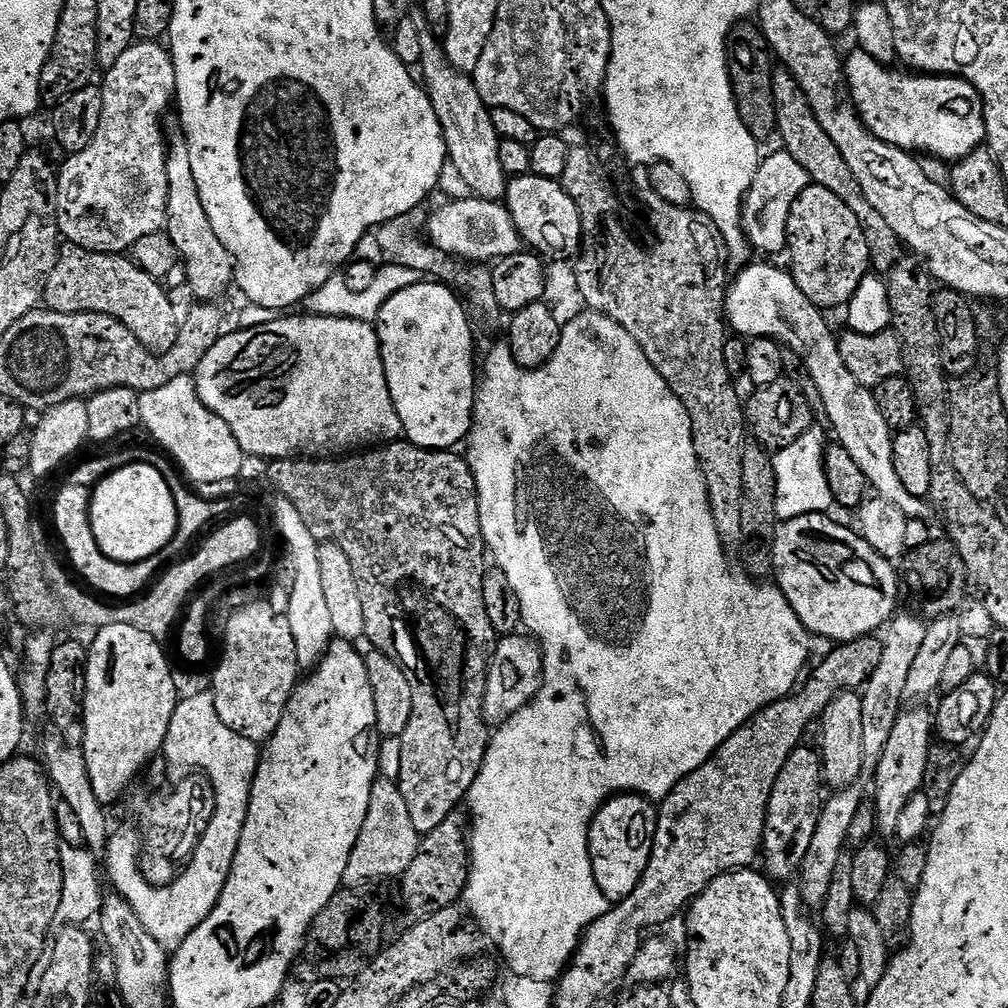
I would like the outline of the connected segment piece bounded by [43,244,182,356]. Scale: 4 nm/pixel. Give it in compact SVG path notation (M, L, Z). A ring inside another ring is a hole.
M77 244L61 247L54 274L46 282L43 303L49 312L78 314L93 312L118 318L146 350L156 356L166 354L178 342L182 316L176 313L168 292L159 279L152 277L124 254L87 252Z

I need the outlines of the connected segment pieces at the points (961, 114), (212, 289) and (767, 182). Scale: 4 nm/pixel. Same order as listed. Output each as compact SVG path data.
M853 52L844 66L852 103L879 140L913 154L929 152L947 162L963 160L985 143L984 100L973 84L958 76L895 72L895 67L880 64L869 54Z
M172 118L166 124L166 143L168 146L168 157L166 158L166 180L168 182L168 223L166 225L166 233L175 248L175 255L188 267L188 284L192 287L192 292L200 302L216 302L219 301L219 296L224 296L228 292L228 287L233 287L234 277L236 275L236 264L232 261L232 252L226 250L226 246L222 246L222 242L218 238L218 234L214 234L214 226L210 226L210 218L206 218L206 206L202 206L202 197L198 194L198 182L194 182L194 169L190 166L190 146L187 138L184 137L184 129L180 127L179 119Z
M777 150L773 156L765 155L760 162L760 169L756 172L756 177L747 198L744 199L744 214L742 223L744 225L744 234L748 237L748 243L753 249L756 248L760 252L781 252L783 253L788 246L788 223L790 222L790 210L794 206L794 202L798 198L798 194L802 194L802 190L806 190L809 186L809 178L806 170L802 170L802 166L798 166L798 162L794 162L794 158L788 152Z

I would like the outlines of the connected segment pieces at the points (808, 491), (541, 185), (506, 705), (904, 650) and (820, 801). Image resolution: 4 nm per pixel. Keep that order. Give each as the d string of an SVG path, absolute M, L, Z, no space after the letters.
M813 426L790 446L779 449L774 456L776 471L776 514L781 521L793 520L815 512L827 513L833 507L830 486L824 473L825 429Z
M531 174L511 177L508 181L506 203L521 241L531 251L544 258L553 256L556 260L564 260L567 256L575 257L579 253L584 235L578 206L574 206L574 198L566 194L559 180Z
M513 634L497 639L488 664L486 694L482 702L482 714L489 729L501 728L511 716L518 714L538 694L544 684L544 653L541 645L531 635Z
M897 614L892 617L886 628L888 636L883 637L882 662L878 662L878 670L874 670L862 689L862 754L864 770L868 774L875 773L882 752L886 750L886 742L890 742L890 730L894 730L902 711L900 700L905 699L906 677L910 675L910 666L914 666L914 658L918 658L918 650L922 650L922 642L926 642L928 624L916 616Z
M801 746L795 748L774 782L770 802L766 810L764 827L764 847L762 849L763 871L773 881L788 880L800 871L800 864L810 850L810 841L814 839L814 830L818 830L818 818L824 809L826 785L824 782L824 762L815 747Z

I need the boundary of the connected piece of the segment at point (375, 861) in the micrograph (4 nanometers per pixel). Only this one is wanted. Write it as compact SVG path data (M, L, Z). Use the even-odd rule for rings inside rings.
M377 778L370 790L366 822L362 822L362 830L358 834L358 842L354 842L350 862L346 862L343 887L367 889L375 880L395 881L404 875L410 862L414 862L414 854L418 854L422 836L414 830L414 822L410 822L406 798L402 798L402 790L395 779L384 779Z

